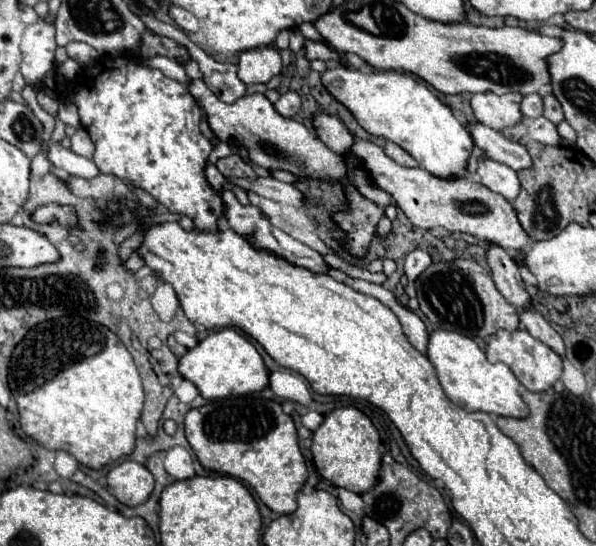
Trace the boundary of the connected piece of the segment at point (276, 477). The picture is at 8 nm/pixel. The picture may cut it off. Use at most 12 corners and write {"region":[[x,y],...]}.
{"region":[[231,397],[185,415],[203,469],[279,515],[307,467],[277,401]]}

